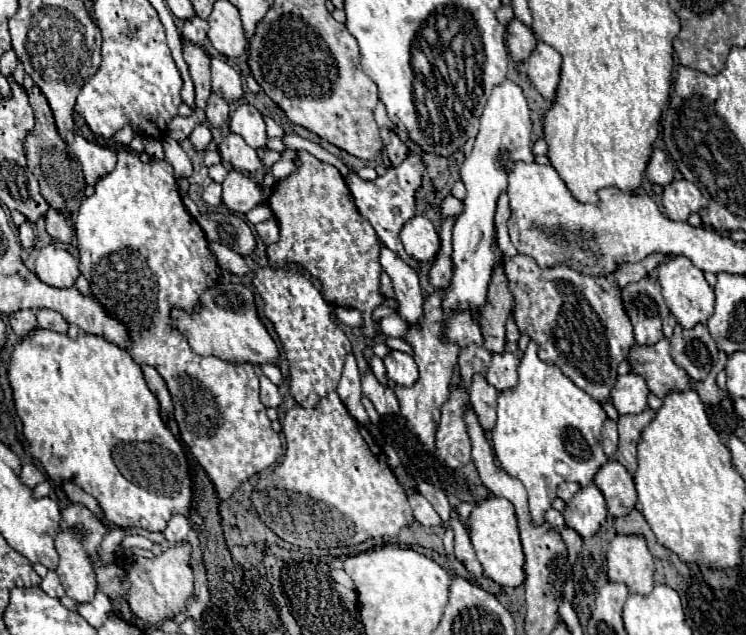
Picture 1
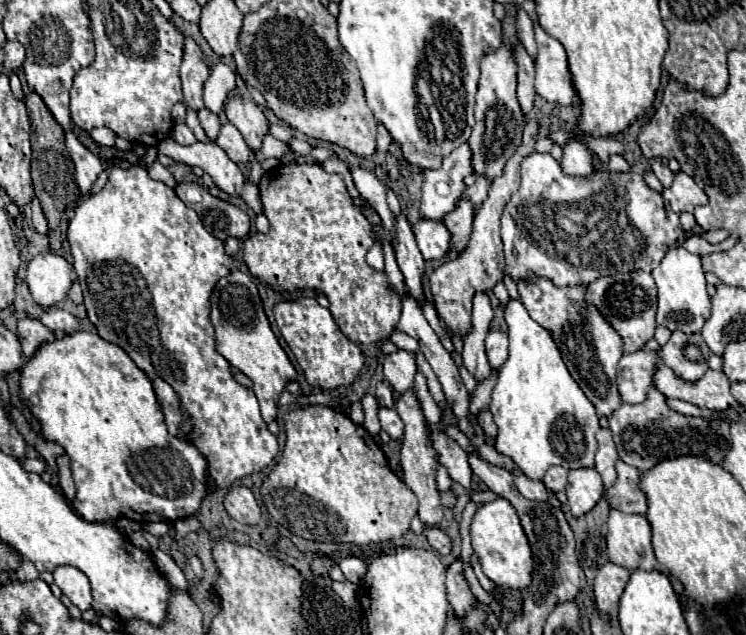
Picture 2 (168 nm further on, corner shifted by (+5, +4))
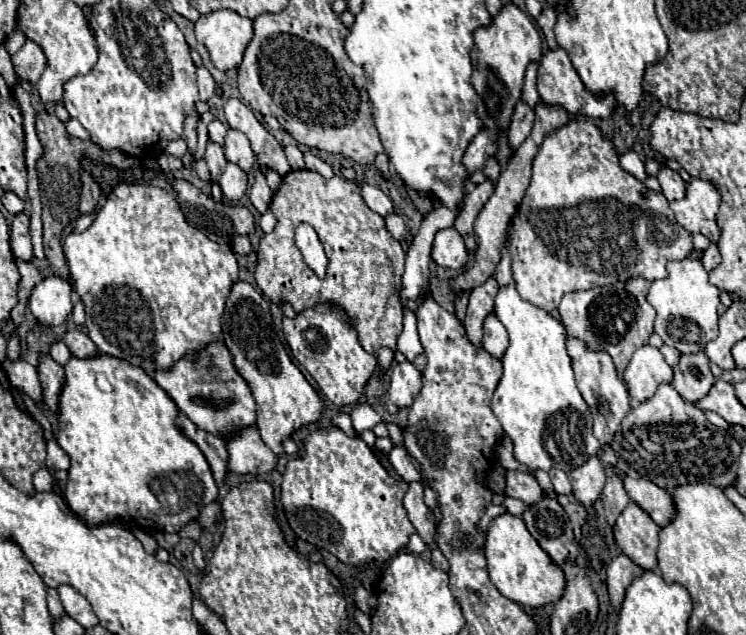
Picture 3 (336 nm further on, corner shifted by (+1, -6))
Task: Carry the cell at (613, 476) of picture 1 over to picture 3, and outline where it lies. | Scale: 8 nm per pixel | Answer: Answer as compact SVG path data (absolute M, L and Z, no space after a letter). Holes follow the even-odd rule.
M624 477L624 489L632 503L638 503L656 525L666 525L674 517L674 503L668 491L650 483L648 479L632 479Z

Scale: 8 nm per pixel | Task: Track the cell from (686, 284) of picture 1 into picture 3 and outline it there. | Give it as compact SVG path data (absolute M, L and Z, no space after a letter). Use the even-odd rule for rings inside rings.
M694 257L670 261L666 265L668 277L654 281L648 291L648 303L656 309L654 331L666 345L676 347L680 353L698 353L718 335L718 305L720 289L708 283L708 273Z

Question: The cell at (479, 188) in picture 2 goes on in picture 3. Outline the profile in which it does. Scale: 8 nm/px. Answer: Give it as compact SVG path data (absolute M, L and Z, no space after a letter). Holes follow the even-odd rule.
M490 157L488 161L486 161L486 167L484 167L484 175L486 175L486 179L492 179L492 183L498 183L498 177L500 177L500 165L498 165L498 161L494 159L494 157Z

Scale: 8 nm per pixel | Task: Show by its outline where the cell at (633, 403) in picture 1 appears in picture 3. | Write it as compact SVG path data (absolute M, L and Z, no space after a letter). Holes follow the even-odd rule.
M644 345L632 355L632 361L628 363L622 377L630 399L636 403L646 403L654 397L660 385L672 383L672 369L662 359L660 349Z

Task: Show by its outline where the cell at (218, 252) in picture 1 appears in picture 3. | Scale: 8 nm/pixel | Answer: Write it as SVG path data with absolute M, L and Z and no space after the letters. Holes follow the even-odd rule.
M234 237L232 241L232 251L238 253L238 255L248 255L252 253L252 245L250 245L250 239L248 237Z

